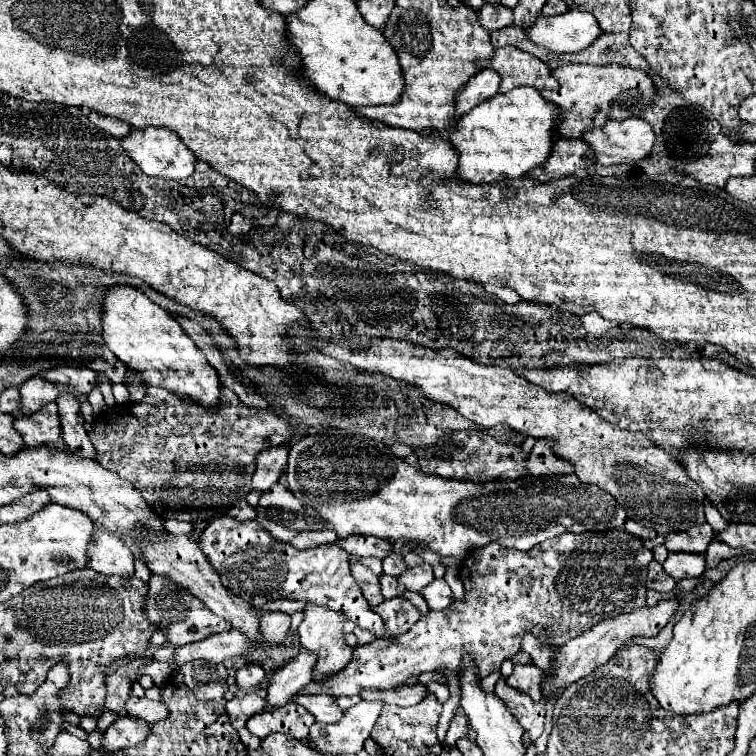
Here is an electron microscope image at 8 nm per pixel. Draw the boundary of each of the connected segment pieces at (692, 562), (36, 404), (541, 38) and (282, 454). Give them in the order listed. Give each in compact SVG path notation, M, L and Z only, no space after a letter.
M671 552L663 562L663 568L675 580L683 578L699 578L705 570L703 554L687 554L687 552Z
M33 376L21 384L21 412L31 416L33 412L41 410L49 402L55 402L59 390L53 382L43 380L41 376Z
M569 10L559 16L539 14L531 26L525 28L531 42L553 50L553 52L579 52L587 48L599 34L601 28L593 14L581 10Z
M277 446L277 448L263 450L257 456L257 470L253 474L251 488L265 492L269 490L269 486L277 484L285 472L287 458L289 458L289 446Z

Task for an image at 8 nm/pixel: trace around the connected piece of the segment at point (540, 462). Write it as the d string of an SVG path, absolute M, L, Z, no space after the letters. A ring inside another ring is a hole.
M537 440L535 448L529 454L527 460L529 474L533 476L557 476L557 474L573 474L573 464L567 460L561 460L553 454L553 442Z

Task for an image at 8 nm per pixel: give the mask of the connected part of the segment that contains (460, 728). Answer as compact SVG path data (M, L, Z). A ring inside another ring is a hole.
M461 712L457 718L453 718L453 722L451 722L451 726L449 726L449 732L447 732L445 744L447 744L449 748L453 748L455 742L457 742L461 736L467 736L467 716L465 716L465 712Z

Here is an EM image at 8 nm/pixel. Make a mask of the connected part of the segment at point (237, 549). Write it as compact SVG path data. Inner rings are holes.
M231 516L209 520L197 544L209 558L209 564L217 570L223 586L239 598L245 598L253 608L259 608L275 598L305 600L345 612L349 620L361 628L371 630L377 638L389 638L381 618L369 610L369 604L365 602L357 582L349 572L349 554L335 544L297 550L271 538L269 532L257 526L255 520L239 522Z

